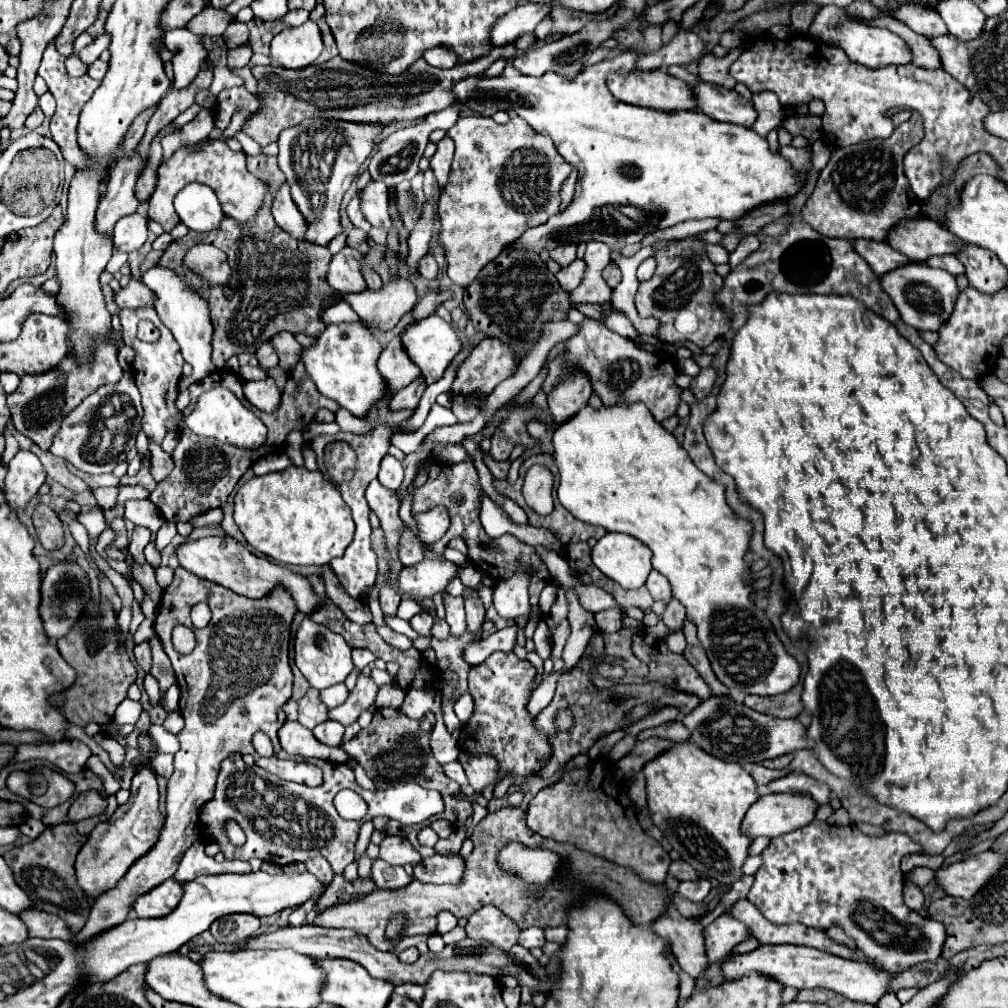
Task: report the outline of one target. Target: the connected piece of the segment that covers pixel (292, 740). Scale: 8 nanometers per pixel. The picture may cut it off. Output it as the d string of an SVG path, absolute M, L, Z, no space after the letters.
M284 722L280 732L280 746L282 750L286 750L292 756L304 756L304 758L322 758L322 760L330 760L330 762L338 762L344 764L348 760L348 756L342 752L342 748L330 748L320 744L314 734L310 730L306 730L304 726L300 726L298 722Z

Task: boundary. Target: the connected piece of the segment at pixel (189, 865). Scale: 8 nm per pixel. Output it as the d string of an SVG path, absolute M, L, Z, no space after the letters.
M198 840L196 844L192 844L192 848L188 848L188 852L184 854L184 858L180 860L180 868L176 870L174 878L178 882L182 880L194 880L198 876L204 874L244 874L250 872L250 864L242 862L242 860L224 860L224 862L216 862L214 858L204 854L204 846Z

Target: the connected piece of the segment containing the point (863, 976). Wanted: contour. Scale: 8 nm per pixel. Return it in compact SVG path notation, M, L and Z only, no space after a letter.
M762 944L748 954L732 952L728 956L728 960L722 962L720 970L724 974L724 980L728 980L728 982L738 980L746 972L760 972L760 974L776 980L782 986L792 986L796 990L828 988L850 1000L868 1002L868 1004L876 1004L880 1000L880 996L886 994L888 980L890 980L890 974L874 970L866 962L846 960L846 958L840 958L840 956L834 956L834 954L828 954L828 952L810 948L810 946L792 946L792 944L778 944L778 946Z

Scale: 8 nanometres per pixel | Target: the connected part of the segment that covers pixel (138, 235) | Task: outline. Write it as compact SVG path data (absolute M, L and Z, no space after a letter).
M140 214L122 216L114 226L114 248L122 252L138 250L146 242L146 236L148 236L146 222L148 220Z

